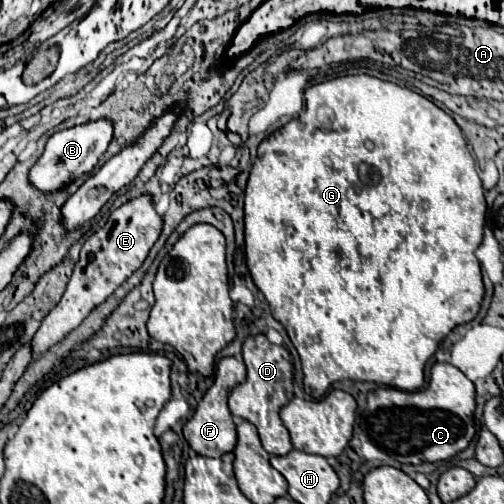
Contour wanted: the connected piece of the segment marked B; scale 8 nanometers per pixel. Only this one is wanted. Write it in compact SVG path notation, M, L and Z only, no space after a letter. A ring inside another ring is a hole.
M109 118L91 120L91 122L85 122L85 124L55 132L47 140L43 156L31 168L31 184L35 184L35 188L39 188L43 192L61 190L63 186L67 186L75 178L79 178L83 174L89 174L97 166L101 154L105 154L111 140L113 140L113 122Z

